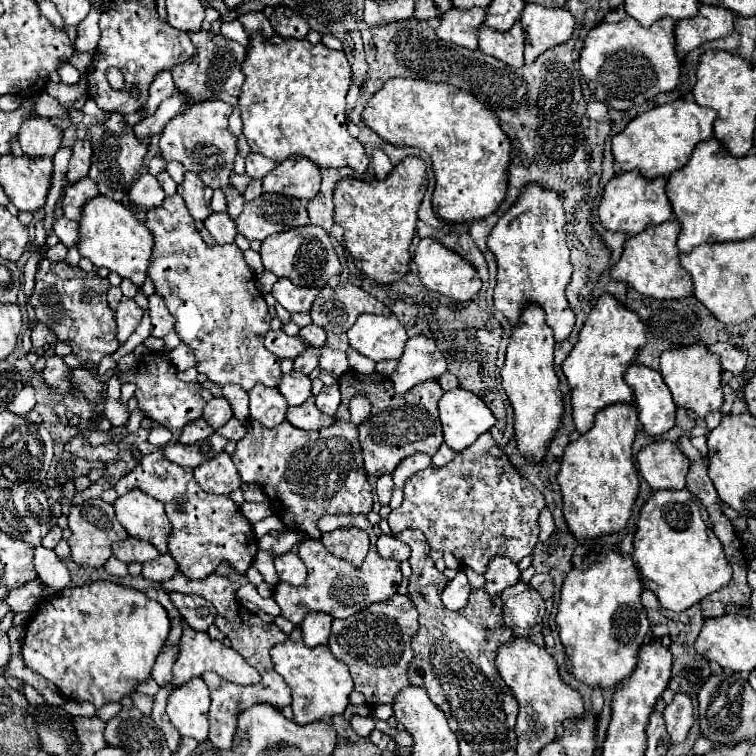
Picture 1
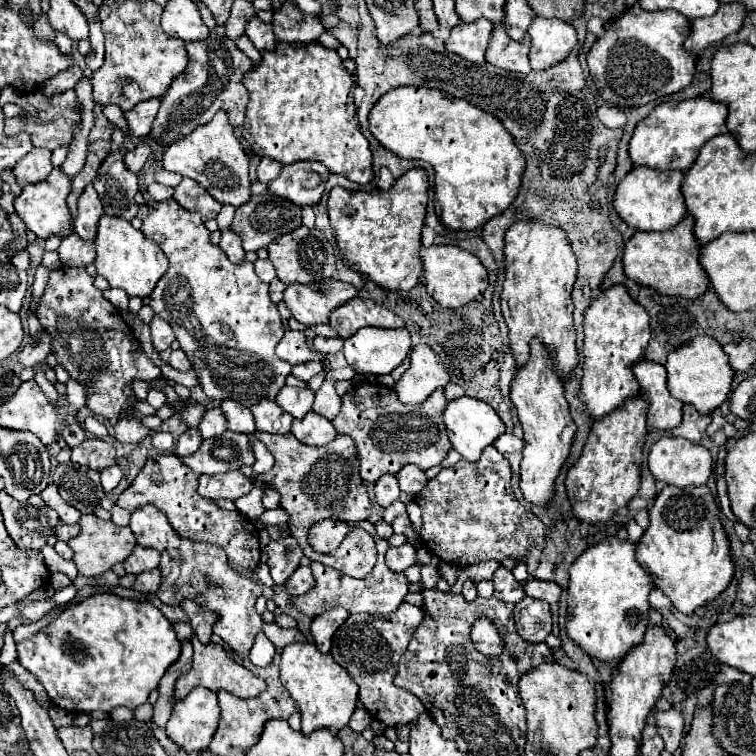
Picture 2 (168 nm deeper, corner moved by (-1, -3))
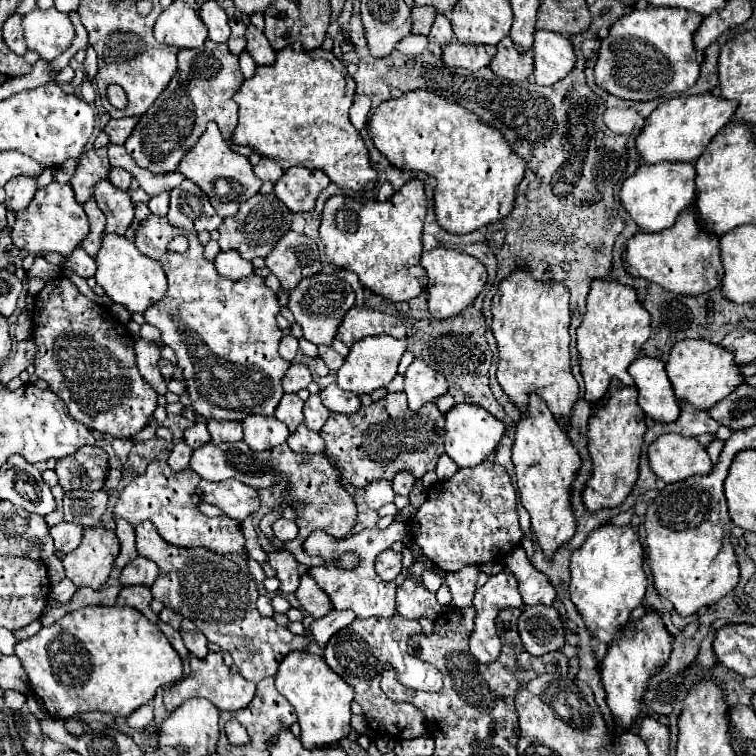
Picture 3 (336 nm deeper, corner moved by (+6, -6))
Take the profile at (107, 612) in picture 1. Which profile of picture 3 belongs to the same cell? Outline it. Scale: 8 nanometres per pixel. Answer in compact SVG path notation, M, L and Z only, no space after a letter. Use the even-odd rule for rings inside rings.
M120 605L80 607L58 619L54 625L42 627L36 635L18 641L14 651L28 673L34 695L44 703L48 715L58 719L68 719L82 711L104 711L128 717L140 705L152 701L158 687L182 677L182 661L158 625L148 621L136 609Z

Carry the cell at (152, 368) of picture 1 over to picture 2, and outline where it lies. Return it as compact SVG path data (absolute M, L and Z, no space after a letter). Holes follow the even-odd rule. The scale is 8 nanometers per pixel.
M183 404L181 410L183 410L183 420L187 422L189 428L197 428L197 424L201 422L201 418L205 414L205 408L201 404L187 404L187 406Z

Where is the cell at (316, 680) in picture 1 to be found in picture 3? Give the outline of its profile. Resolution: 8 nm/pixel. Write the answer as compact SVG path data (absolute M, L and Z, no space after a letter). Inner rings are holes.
M292 651L284 657L276 673L276 689L290 701L290 705L298 713L300 723L300 739L302 743L312 747L324 747L338 743L342 737L350 733L350 703L354 697L352 687L340 679L328 665L324 658L312 655L308 651Z

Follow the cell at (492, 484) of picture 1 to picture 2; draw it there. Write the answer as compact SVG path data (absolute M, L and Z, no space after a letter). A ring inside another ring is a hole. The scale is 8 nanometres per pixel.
M487 446L479 462L459 460L455 466L441 470L437 478L427 482L415 502L423 508L423 544L439 560L457 568L479 564L483 560L503 562L507 556L517 556L521 562L513 574L523 582L529 576L525 566L527 550L533 544L545 544L543 522L517 502L511 490L511 464L495 450L495 446Z

